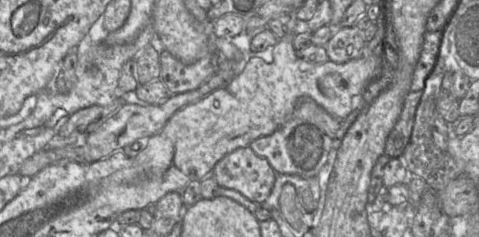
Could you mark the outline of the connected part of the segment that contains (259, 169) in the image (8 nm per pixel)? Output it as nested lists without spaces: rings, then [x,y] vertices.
[[[250,146],[238,148],[219,160],[211,173],[220,187],[233,189],[262,204],[270,195],[276,172]]]

